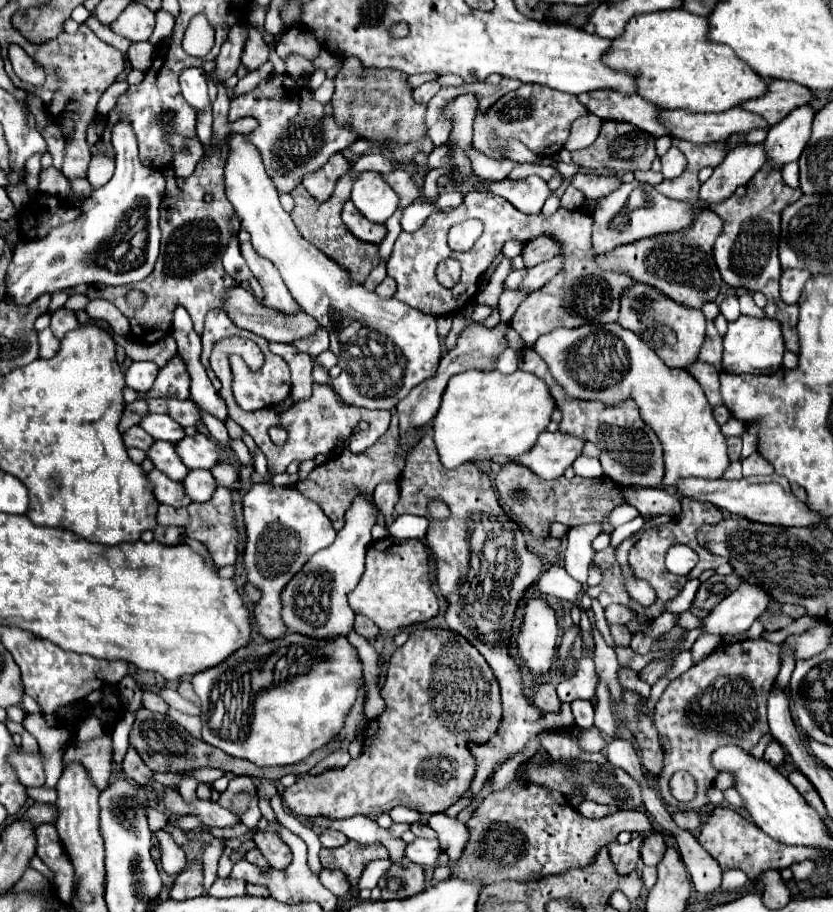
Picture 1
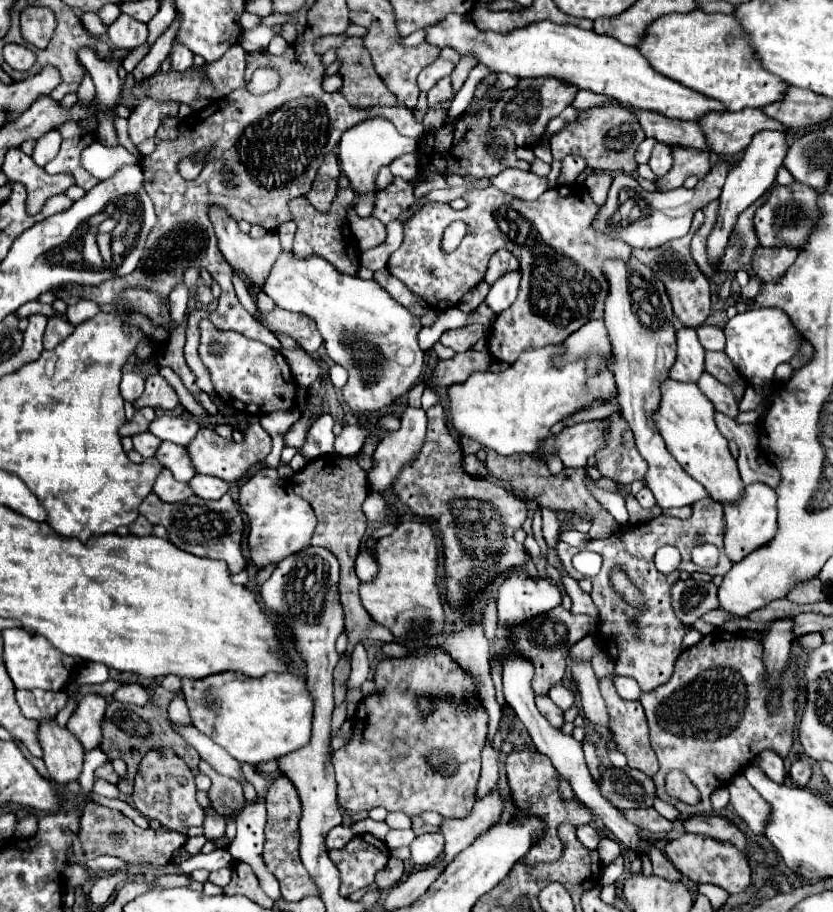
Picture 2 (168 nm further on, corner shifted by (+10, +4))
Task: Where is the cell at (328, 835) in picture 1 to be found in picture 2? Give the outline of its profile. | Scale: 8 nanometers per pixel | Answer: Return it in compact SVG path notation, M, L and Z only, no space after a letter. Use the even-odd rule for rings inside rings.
M337 825L335 829L331 829L331 831L327 833L325 845L327 845L327 849L341 849L341 847L345 847L345 843L347 843L353 835L355 835L355 833L351 831L351 827Z

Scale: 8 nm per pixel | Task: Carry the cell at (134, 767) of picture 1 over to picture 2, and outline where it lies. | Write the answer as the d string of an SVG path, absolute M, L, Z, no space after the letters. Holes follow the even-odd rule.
M105 763L103 767L99 767L97 771L95 771L95 777L101 777L101 779L107 779L109 783L119 783L119 775L115 773L115 769L113 769L113 765L111 763Z

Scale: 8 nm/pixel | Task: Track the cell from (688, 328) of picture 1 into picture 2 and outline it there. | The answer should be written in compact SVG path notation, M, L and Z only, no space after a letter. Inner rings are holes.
M681 327L677 333L677 359L669 369L669 377L675 381L689 381L697 383L703 369L703 355L705 349L697 339L693 327Z

